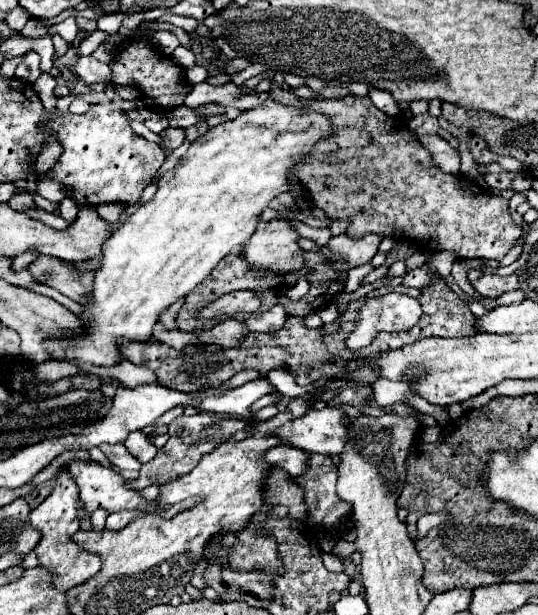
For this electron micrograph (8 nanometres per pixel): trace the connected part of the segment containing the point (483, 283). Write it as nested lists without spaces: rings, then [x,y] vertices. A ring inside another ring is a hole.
[[[484,274],[482,278],[478,278],[478,280],[470,282],[470,284],[484,298],[498,298],[504,292],[510,292],[510,290],[518,290],[520,288],[516,274],[512,274],[512,276],[492,276],[492,274]]]

